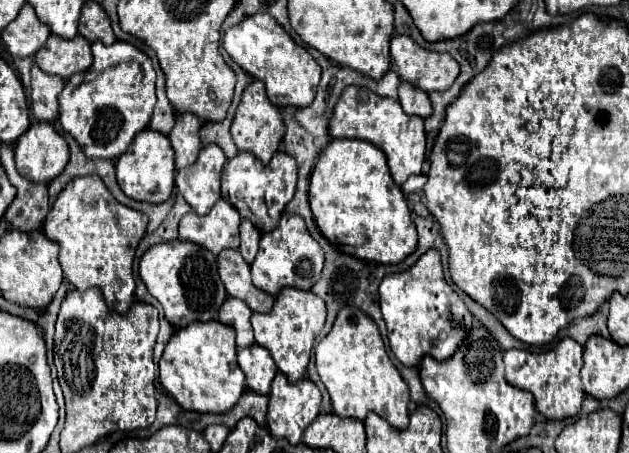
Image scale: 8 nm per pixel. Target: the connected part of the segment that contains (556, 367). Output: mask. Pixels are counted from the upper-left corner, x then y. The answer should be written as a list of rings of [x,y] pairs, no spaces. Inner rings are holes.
[[[564,338],[554,346],[554,350],[540,354],[512,348],[504,352],[504,364],[506,380],[516,388],[532,392],[538,412],[544,414],[548,420],[562,420],[578,414],[584,400],[584,390],[580,384],[582,346],[578,342],[574,342],[572,338]]]

